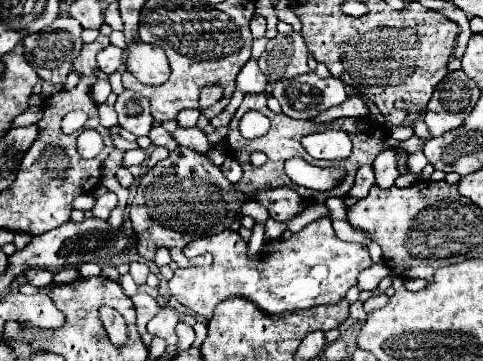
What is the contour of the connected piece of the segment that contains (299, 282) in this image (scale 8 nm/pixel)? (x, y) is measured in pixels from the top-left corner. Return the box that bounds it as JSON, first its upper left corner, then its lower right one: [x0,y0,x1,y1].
[168,218,372,320]

